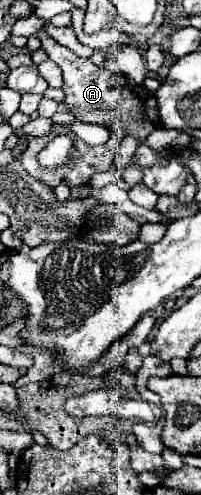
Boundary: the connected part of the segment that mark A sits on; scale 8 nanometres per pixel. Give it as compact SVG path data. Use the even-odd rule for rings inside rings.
M42 34L42 48L50 60L62 68L64 74L64 104L74 108L74 116L88 124L110 124L110 132L122 136L122 128L128 128L134 136L146 138L152 128L158 126L156 120L156 98L144 86L134 84L122 74L112 74L102 66L94 66L88 58L80 58L68 48L54 42L48 34ZM124 110L124 114L122 114Z

